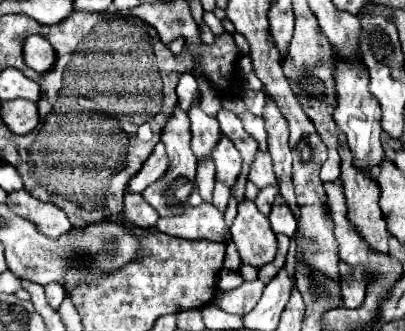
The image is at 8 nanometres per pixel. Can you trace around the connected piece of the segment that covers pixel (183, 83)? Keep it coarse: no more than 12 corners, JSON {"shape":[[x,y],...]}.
{"shape":[[190,73],[178,79],[176,95],[188,109],[200,97],[196,79]]}

